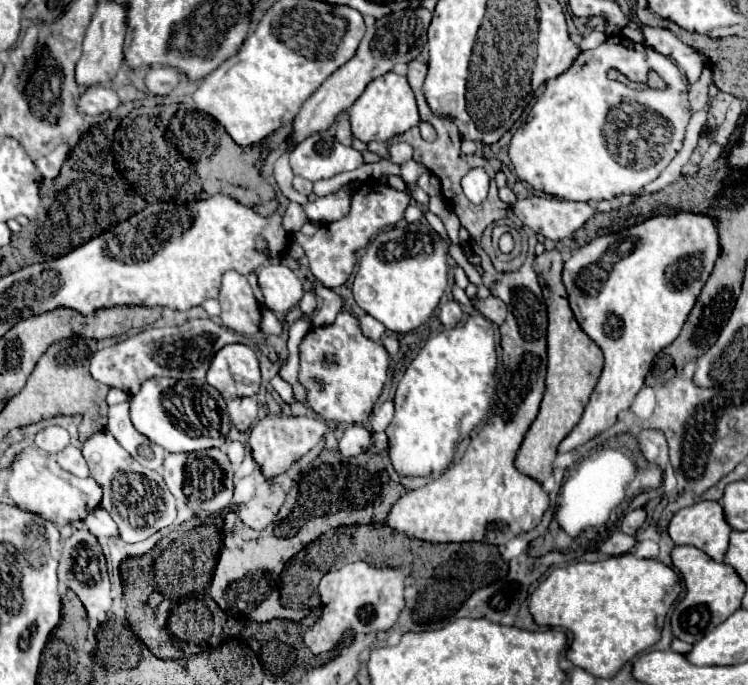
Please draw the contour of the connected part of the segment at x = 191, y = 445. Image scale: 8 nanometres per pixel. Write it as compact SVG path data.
M153 377L147 379L129 401L129 417L133 427L149 441L171 453L189 453L209 447L221 447L229 435L231 423L225 399L205 381Z

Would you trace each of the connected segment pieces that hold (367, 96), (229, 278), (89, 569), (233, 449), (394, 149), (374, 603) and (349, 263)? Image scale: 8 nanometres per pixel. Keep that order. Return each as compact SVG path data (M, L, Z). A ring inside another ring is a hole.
M389 71L381 79L375 79L373 83L369 83L369 87L357 99L357 103L353 103L353 107L349 109L349 121L351 121L353 137L357 137L363 143L369 143L369 141L387 143L393 137L415 127L419 123L419 113L417 113L415 95L407 79Z
M227 271L223 275L219 303L219 317L225 327L243 335L255 335L259 331L261 309L245 275L239 275L237 271Z
M77 529L65 543L63 543L63 553L61 553L61 561L59 561L59 569L57 569L59 581L63 583L65 589L73 591L79 601L83 603L89 623L103 623L107 617L107 611L111 607L111 585L109 585L109 577L107 577L107 567L105 567L105 557L103 551L97 543L97 539L87 531L87 529Z
M238 441L229 444L226 453L231 463L240 465L245 457L245 447Z
M393 143L389 145L389 161L405 163L413 157L413 147L409 143Z
M365 561L343 565L337 571L329 571L319 585L321 595L321 617L319 621L305 633L303 641L313 655L327 653L335 649L339 639L347 629L355 633L379 633L387 631L399 617L405 607L403 589L409 573L395 569L377 569Z
M365 181L357 193L353 195L351 199L351 211L335 221L335 223L327 223L327 225L321 225L317 229L317 233L313 237L305 237L301 233L295 233L293 239L305 249L307 253L307 259L309 259L309 269L313 273L315 279L321 279L321 283L329 289L337 289L341 287L353 267L355 267L355 253L363 247L367 247L367 243L385 227L389 225L395 225L397 221L403 219L403 213L409 205L409 193L407 191L395 191L391 187L387 187L385 183L381 181Z

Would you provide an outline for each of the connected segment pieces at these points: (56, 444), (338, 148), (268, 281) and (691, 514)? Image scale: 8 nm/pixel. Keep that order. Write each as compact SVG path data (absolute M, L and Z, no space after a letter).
M45 427L43 431L39 431L35 435L35 445L39 449L43 449L45 453L59 453L61 449L65 449L69 445L69 433L63 427Z
M323 131L311 135L305 143L299 143L291 151L289 161L295 175L309 181L319 181L361 167L363 155L353 147L341 145L333 131Z
M271 261L269 265L261 267L257 275L259 289L265 297L265 307L275 313L287 313L301 301L305 293L301 279L279 261Z
M699 501L685 507L669 523L669 535L677 545L695 545L715 561L725 559L731 531L719 501Z

